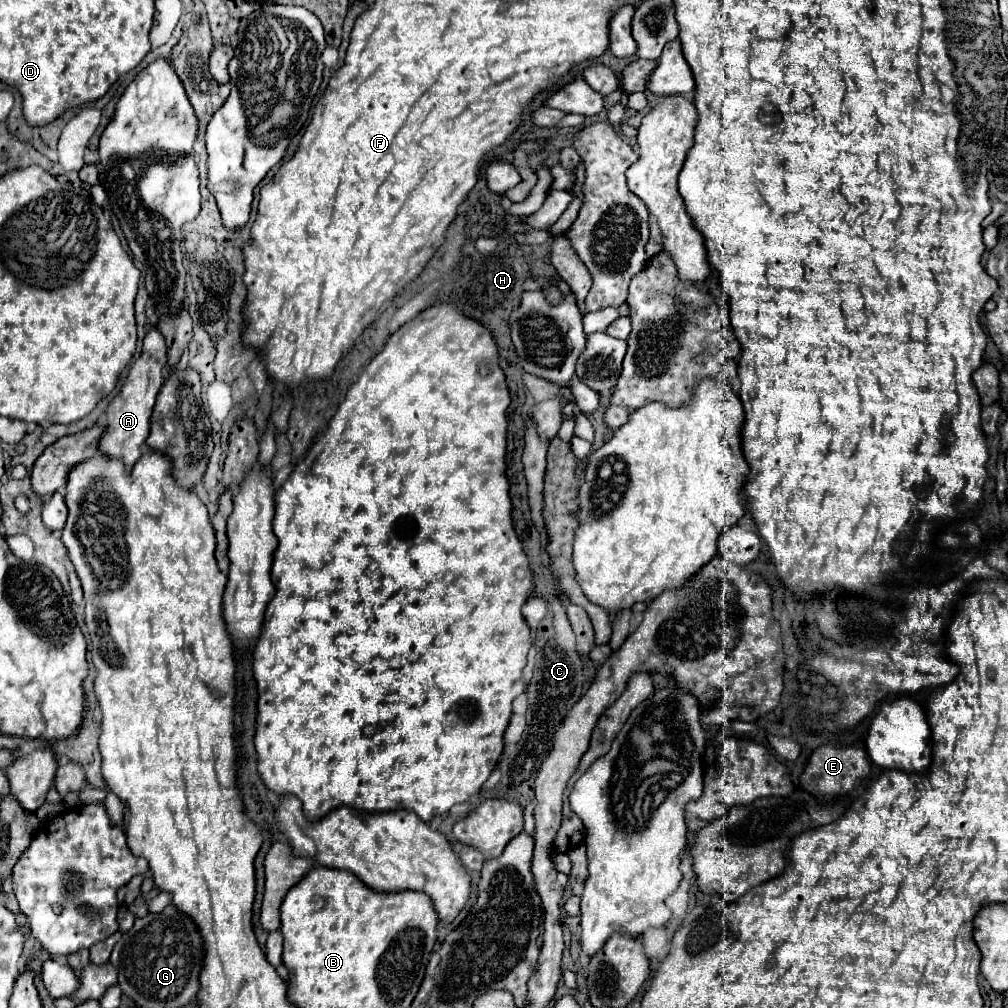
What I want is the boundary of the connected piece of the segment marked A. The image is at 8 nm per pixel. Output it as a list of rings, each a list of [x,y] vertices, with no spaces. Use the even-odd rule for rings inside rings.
[[[149,326],[145,340],[143,340],[143,350],[141,358],[131,366],[127,382],[121,386],[121,392],[117,398],[113,398],[107,406],[107,432],[99,442],[101,452],[107,456],[121,456],[125,466],[131,470],[133,464],[141,456],[141,448],[145,438],[149,436],[149,418],[151,410],[155,406],[155,398],[159,394],[159,388],[163,384],[163,366],[167,364],[167,348],[165,348],[165,338],[159,332],[157,326]]]

